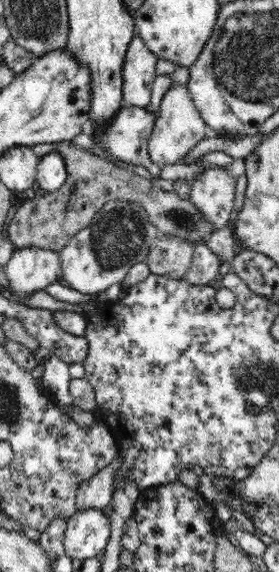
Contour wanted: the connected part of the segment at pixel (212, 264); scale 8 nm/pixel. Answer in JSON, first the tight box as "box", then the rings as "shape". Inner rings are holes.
{"box":[184,242,222,285],"shape":[[[198,242],[194,246],[193,260],[184,278],[190,284],[206,285],[218,275],[222,258],[216,257],[207,244]]]}

